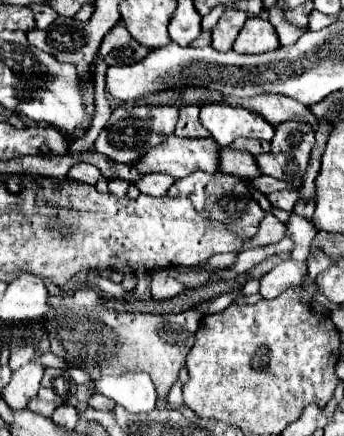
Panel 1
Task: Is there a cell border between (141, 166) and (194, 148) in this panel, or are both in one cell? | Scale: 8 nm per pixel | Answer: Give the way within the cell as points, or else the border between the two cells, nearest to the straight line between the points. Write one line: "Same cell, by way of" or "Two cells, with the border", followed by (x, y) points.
Same cell, by way of (152, 161), (186, 145)

